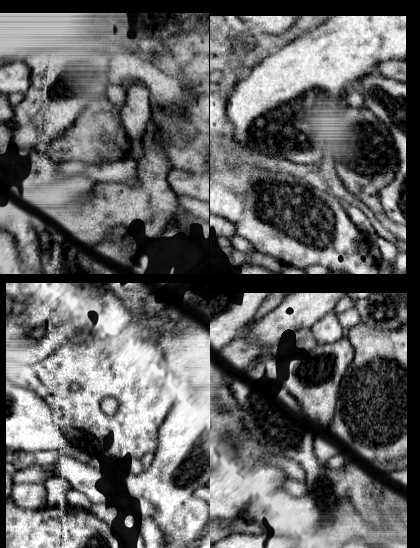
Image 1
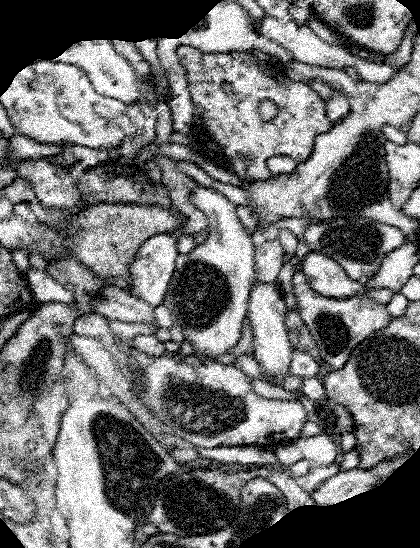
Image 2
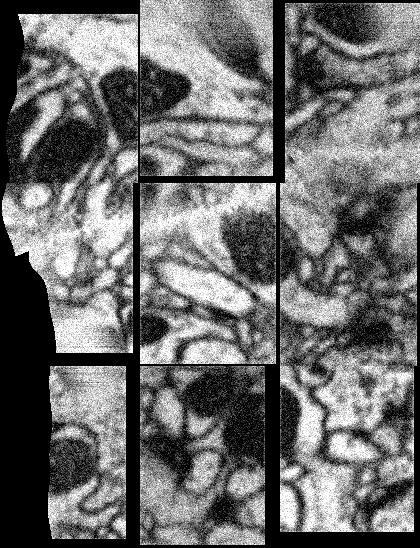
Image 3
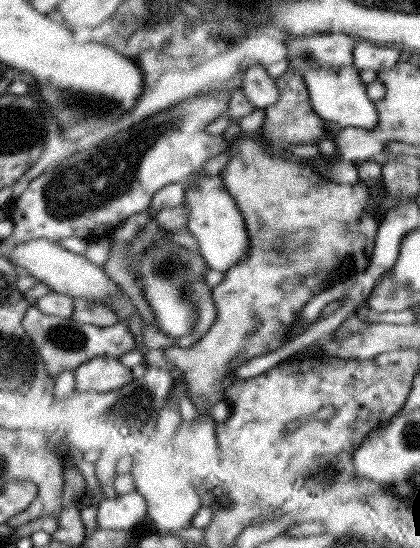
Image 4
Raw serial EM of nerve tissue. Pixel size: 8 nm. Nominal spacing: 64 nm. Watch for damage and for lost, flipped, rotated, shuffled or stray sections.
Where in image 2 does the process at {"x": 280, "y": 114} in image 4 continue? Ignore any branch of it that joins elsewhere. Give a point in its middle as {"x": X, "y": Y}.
{"x": 6, "y": 290}

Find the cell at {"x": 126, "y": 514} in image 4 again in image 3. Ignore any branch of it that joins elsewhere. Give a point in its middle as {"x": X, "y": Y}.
{"x": 200, "y": 475}

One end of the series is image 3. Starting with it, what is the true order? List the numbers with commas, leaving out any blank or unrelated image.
3, 2, 1, 4

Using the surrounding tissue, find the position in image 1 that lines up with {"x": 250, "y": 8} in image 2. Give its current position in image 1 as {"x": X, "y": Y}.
{"x": 33, "y": 453}

